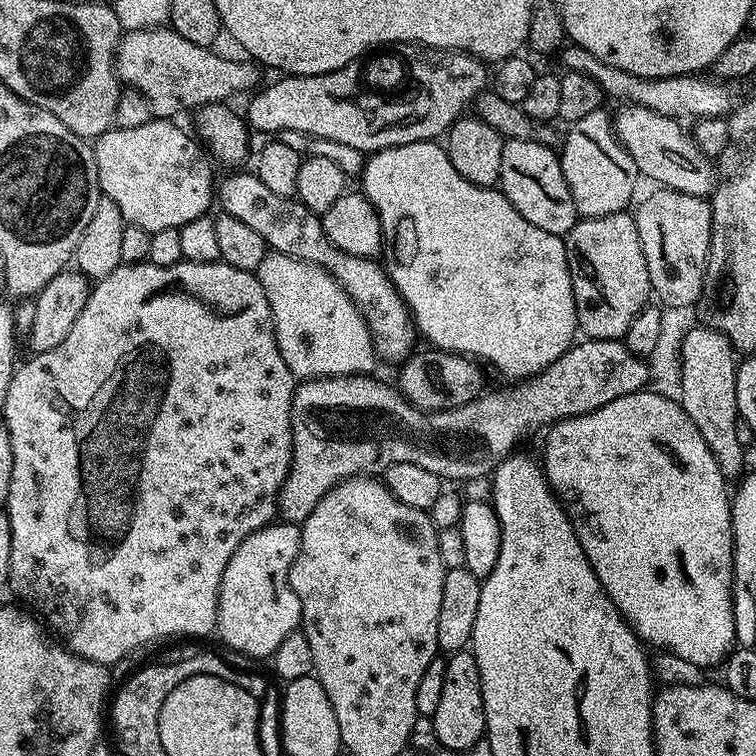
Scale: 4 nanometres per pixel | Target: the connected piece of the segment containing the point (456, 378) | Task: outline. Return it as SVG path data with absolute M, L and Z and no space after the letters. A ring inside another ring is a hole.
M413 351L412 355L399 365L400 395L405 396L415 408L424 412L461 408L485 391L484 372L480 369L483 367L475 359L462 356L458 352L420 351Z

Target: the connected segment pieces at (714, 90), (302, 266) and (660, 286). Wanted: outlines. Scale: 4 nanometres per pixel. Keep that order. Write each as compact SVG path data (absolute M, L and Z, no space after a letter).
M569 43L560 49L558 59L565 64L563 67L567 71L586 74L586 78L594 78L594 82L598 82L598 86L609 101L620 100L619 102L624 104L637 104L646 110L654 110L654 114L668 116L671 120L688 122L688 119L691 121L693 118L706 116L724 118L735 109L738 103L736 92L732 89L735 87L731 83L715 78L700 80L704 78L696 74L690 76L667 76L657 80L642 78L641 76L630 74L626 70L618 70L618 66L610 66L606 62L594 58L594 54L590 54L590 50L582 50L573 43Z
M269 251L255 273L262 290L266 292L272 315L272 333L276 336L282 362L290 366L293 376L304 380L321 380L323 376L363 376L377 371L378 357L362 314L344 292L344 287L325 268L281 252Z
M656 190L653 196L641 202L640 209L635 209L634 215L655 299L660 299L659 303L665 309L691 309L704 289L704 271L708 265L712 229L711 203L702 196Z

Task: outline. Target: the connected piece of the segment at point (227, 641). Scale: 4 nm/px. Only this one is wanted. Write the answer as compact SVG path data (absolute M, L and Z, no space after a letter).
M273 522L250 534L234 550L230 562L226 562L226 570L222 574L220 593L218 594L218 610L216 611L215 635L225 644L225 649L240 653L244 657L264 656L270 658L278 645L286 638L286 634L300 628L300 599L290 586L290 570L292 563L300 552L300 525L287 522Z

